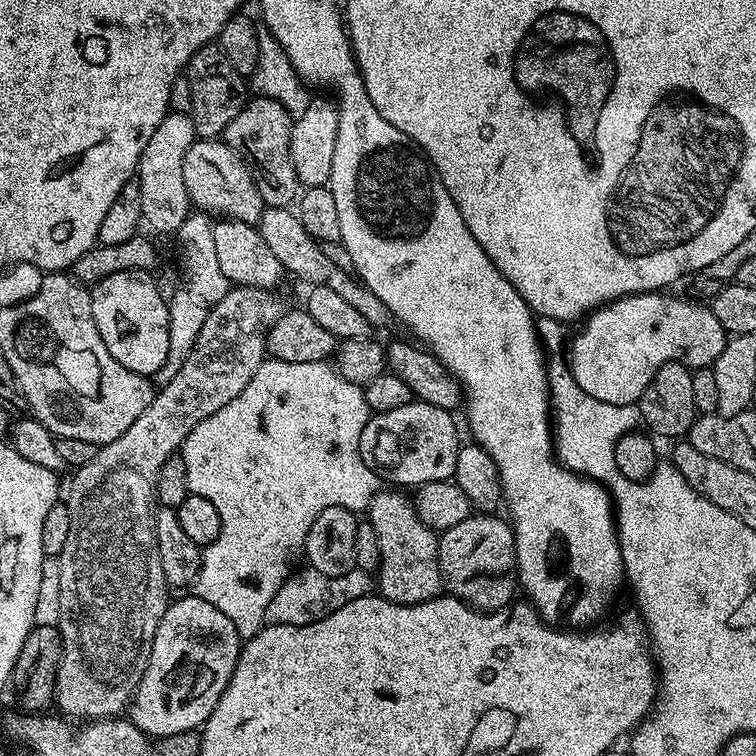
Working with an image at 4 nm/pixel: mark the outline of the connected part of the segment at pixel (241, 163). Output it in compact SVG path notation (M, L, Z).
M198 138L186 150L186 158L182 162L182 178L186 182L188 199L193 209L201 213L207 213L212 218L227 218L229 220L241 220L247 224L259 225L266 207L262 194L256 185L256 178L248 163L224 143L220 138Z

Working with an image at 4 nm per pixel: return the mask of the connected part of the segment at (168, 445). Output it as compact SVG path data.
M232 286L221 301L208 308L208 317L202 322L202 330L199 331L198 338L194 342L186 362L182 362L182 370L178 370L178 374L174 374L174 378L165 382L159 391L153 395L150 406L146 406L146 410L142 410L142 414L138 414L138 418L134 418L130 430L126 430L119 438L114 438L114 442L99 445L94 458L90 458L90 462L86 462L86 466L77 468L71 473L72 485L69 488L67 485L66 488L66 503L70 510L70 534L66 538L66 546L62 546L58 557L63 563L60 582L63 584L64 636L60 639L60 665L56 670L54 681L54 704L55 707L61 708L57 709L65 717L75 718L80 722L116 718L123 713L120 712L123 708L125 711L131 705L132 698L136 695L136 688L142 682L142 674L150 662L154 634L158 630L164 612L170 603L170 595L168 596L170 585L164 577L160 551L156 541L156 513L158 511L156 483L158 482L159 471L162 470L163 463L168 458L181 451L185 438L190 434L190 430L194 430L194 426L198 426L198 422L202 422L206 418L210 418L210 414L222 410L222 406L226 406L226 402L234 402L234 398L238 398L238 394L242 394L242 390L246 389L246 384L250 382L250 378L254 378L258 366L266 358L270 326L274 326L274 322L278 322L278 318L286 311L286 304L283 304L275 296L276 294L275 291L267 288Z

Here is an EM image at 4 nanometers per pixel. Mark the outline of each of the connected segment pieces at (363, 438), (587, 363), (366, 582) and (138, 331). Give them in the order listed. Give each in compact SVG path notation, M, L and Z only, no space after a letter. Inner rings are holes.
M417 399L406 406L398 406L398 410L369 415L360 435L360 449L366 466L385 481L393 480L396 486L451 481L456 474L458 450L462 443L452 416L455 415L449 409L423 404Z
M661 290L623 296L588 313L583 323L579 325L580 333L573 340L571 337L570 367L574 382L578 382L578 386L582 386L586 394L590 394L590 398L598 398L598 402L610 402L614 406L636 404L650 386L654 374L658 374L658 370L666 366L666 362L685 364L693 370L711 368L716 363L718 354L722 354L726 342L730 339L722 322L714 318L707 303L691 304L680 296L668 295L672 294Z
M311 566L305 567L305 569L289 575L278 593L274 594L264 615L267 625L308 625L310 622L318 622L322 618L334 614L334 610L338 610L338 606L346 606L346 602L354 602L354 598L369 595L374 588L373 577L358 567L337 576L327 576Z
M143 268L122 270L118 274L110 274L110 278L102 278L91 289L92 309L94 310L94 326L98 326L98 334L102 334L102 342L106 342L106 350L114 354L126 370L134 370L134 374L155 377L158 370L166 362L166 354L170 352L170 318L168 317L168 301L165 293L160 293L158 285L152 281L153 273Z

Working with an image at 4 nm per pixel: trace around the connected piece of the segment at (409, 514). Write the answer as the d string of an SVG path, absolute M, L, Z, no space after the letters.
M387 490L377 492L366 513L367 523L374 526L374 530L378 534L378 547L382 549L382 562L378 573L378 592L385 600L395 604L421 604L427 600L433 600L442 592L440 567L438 566L440 542L437 533L424 525L419 518L413 501L400 493L403 491L392 491L396 492L387 492Z

